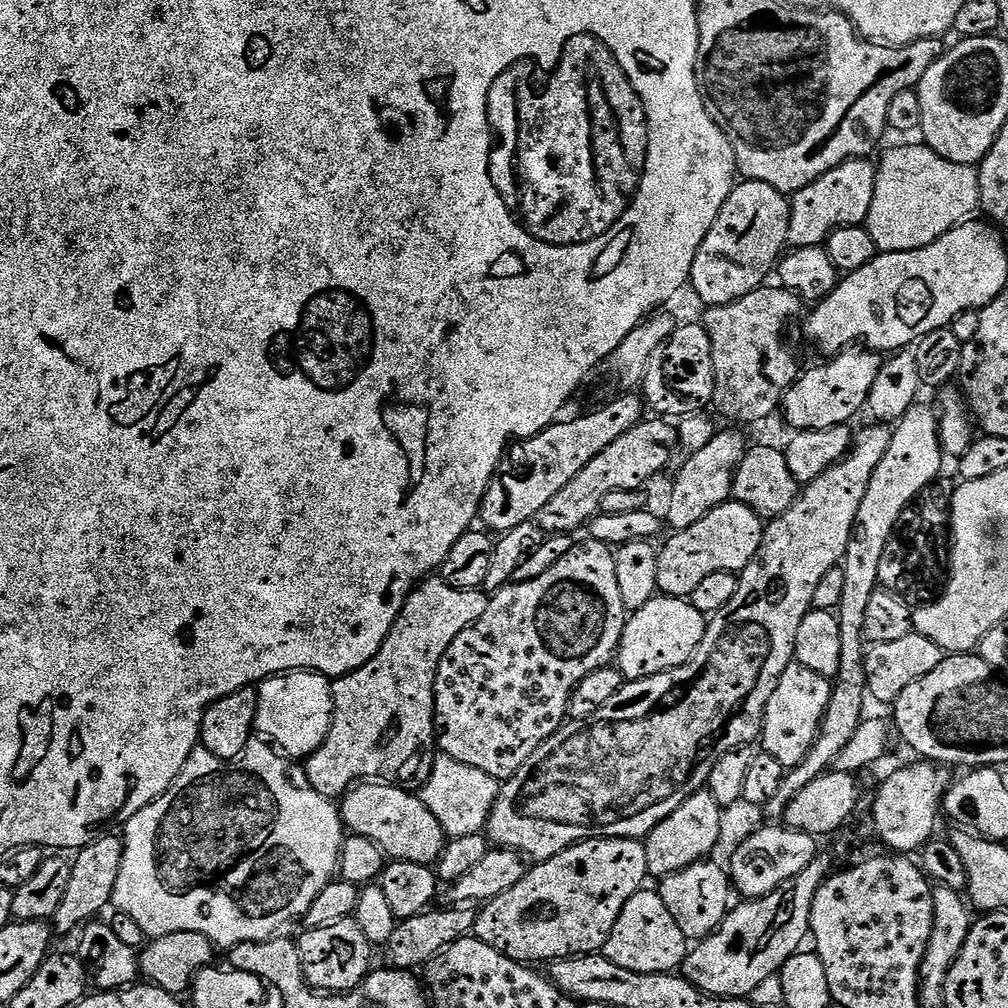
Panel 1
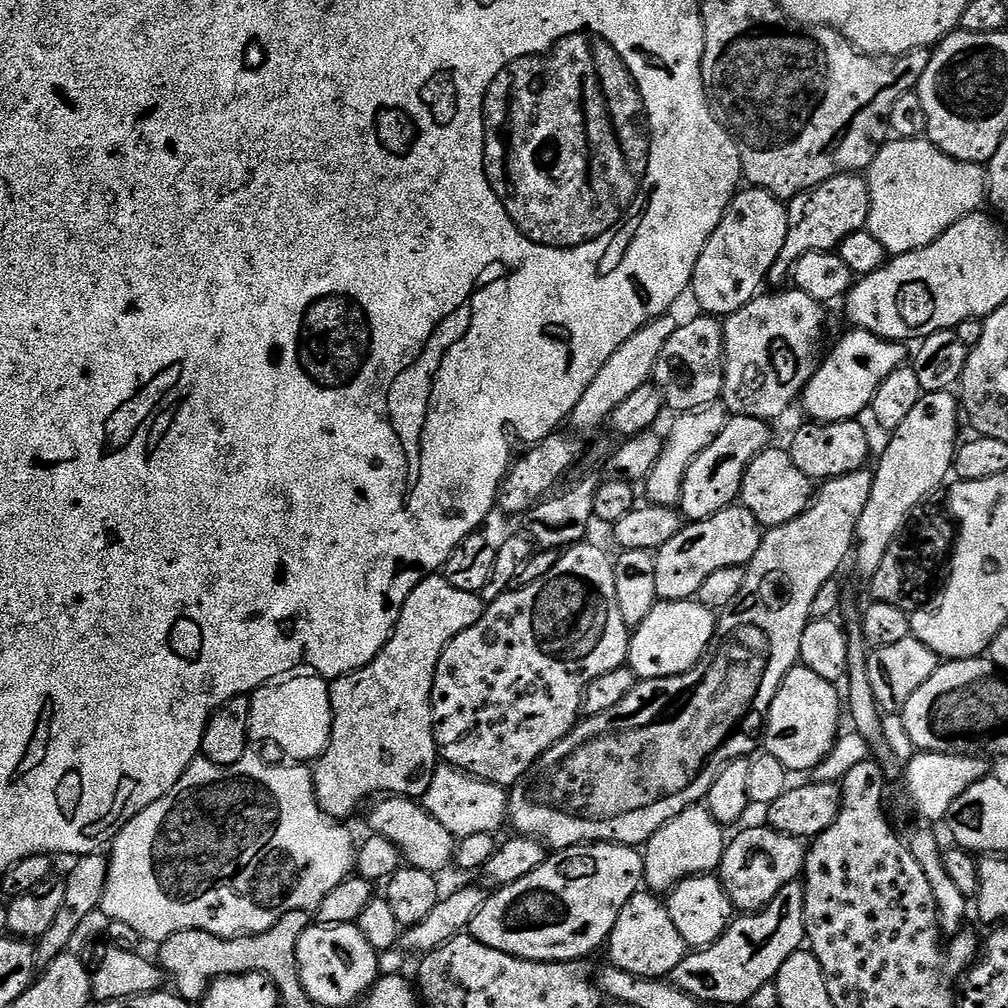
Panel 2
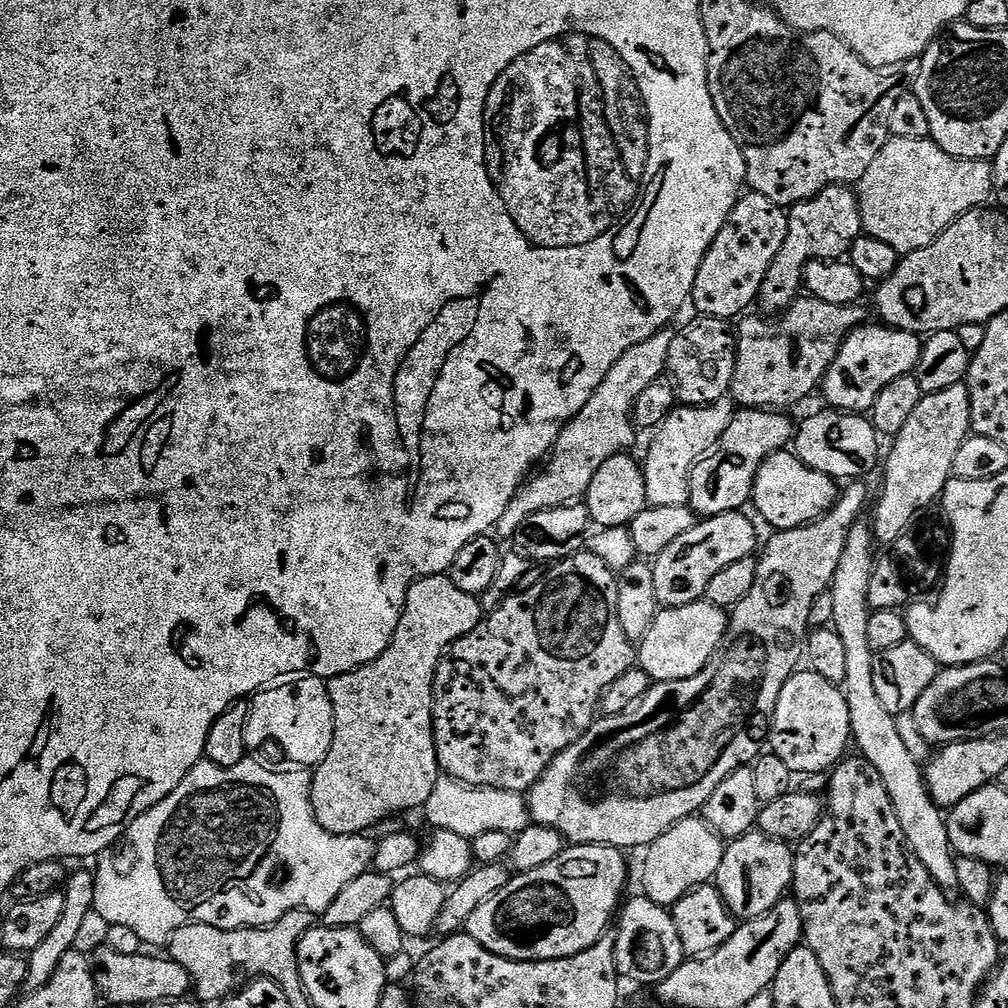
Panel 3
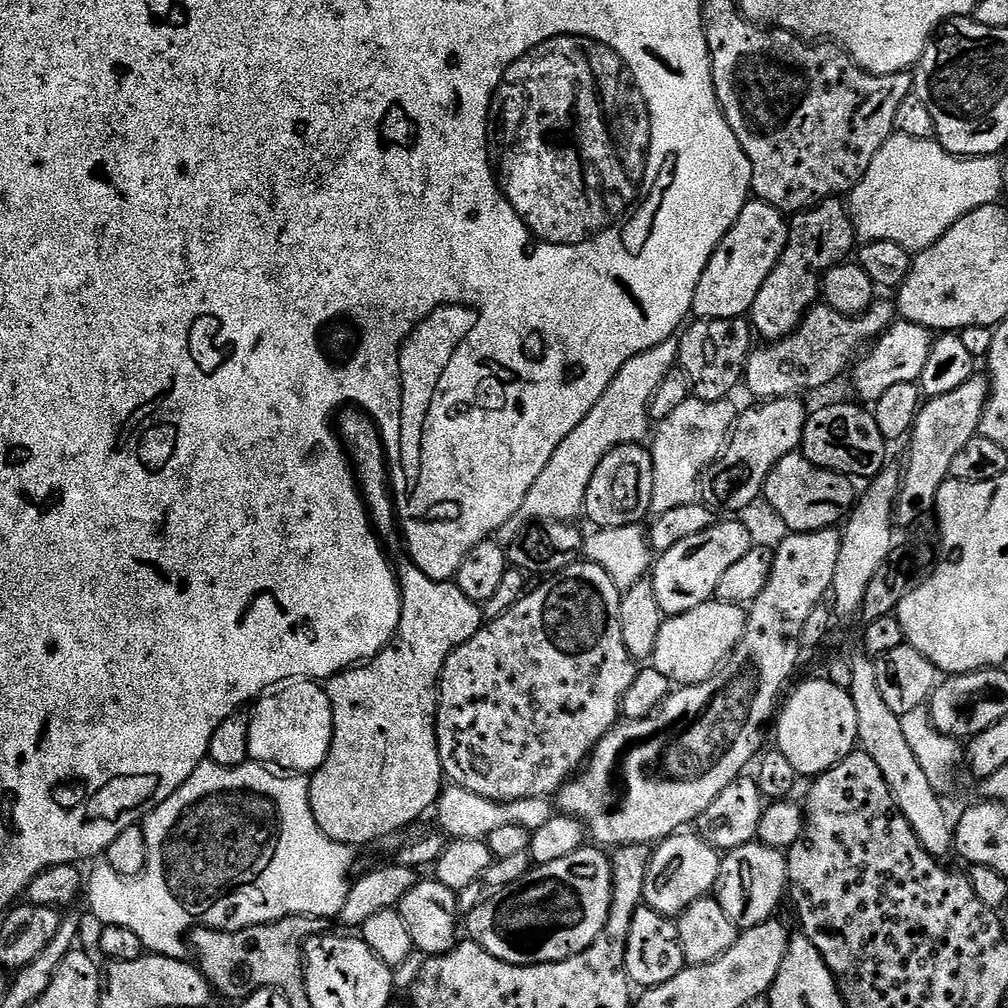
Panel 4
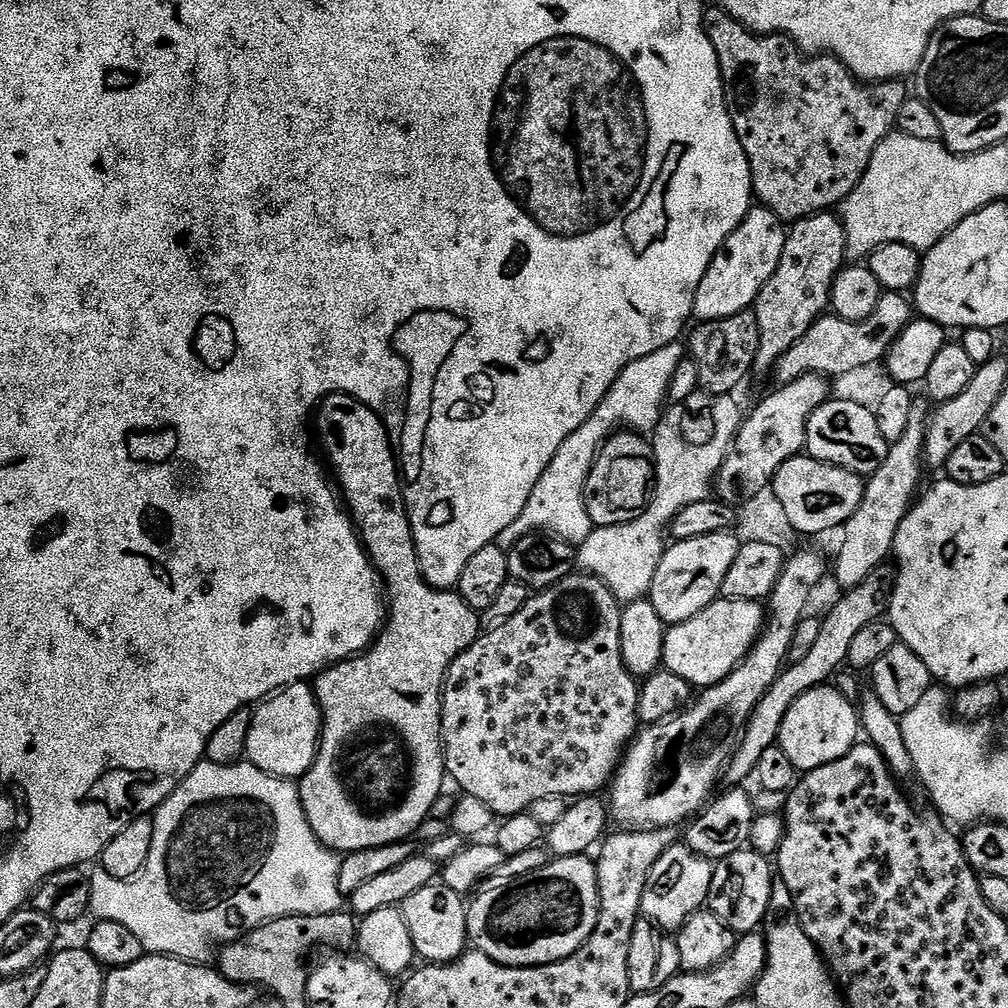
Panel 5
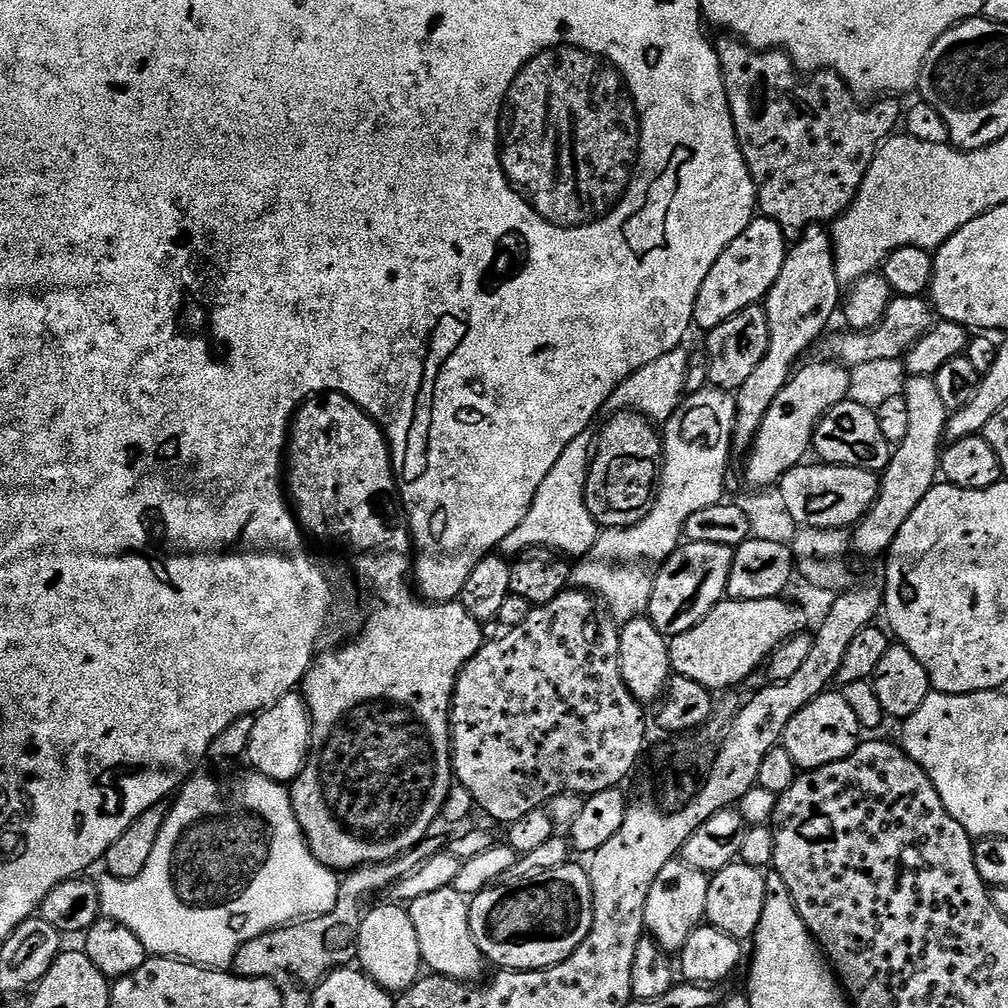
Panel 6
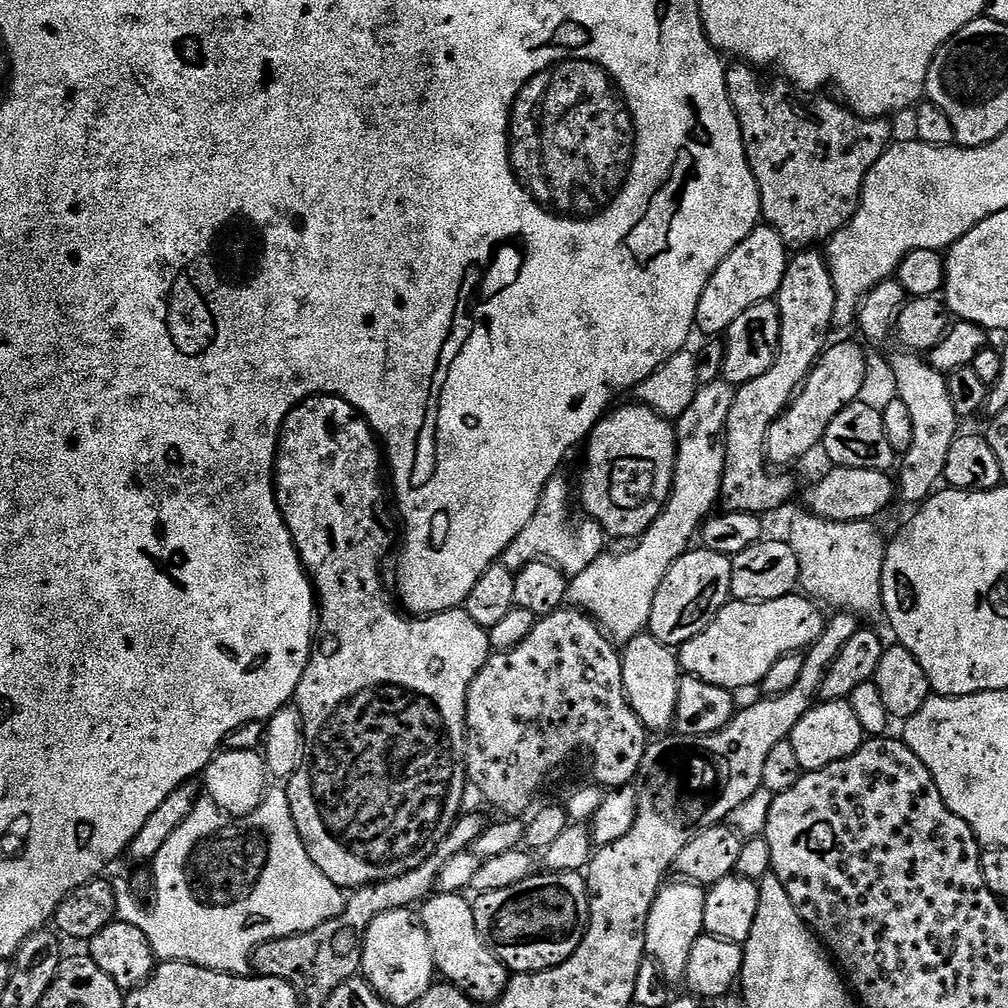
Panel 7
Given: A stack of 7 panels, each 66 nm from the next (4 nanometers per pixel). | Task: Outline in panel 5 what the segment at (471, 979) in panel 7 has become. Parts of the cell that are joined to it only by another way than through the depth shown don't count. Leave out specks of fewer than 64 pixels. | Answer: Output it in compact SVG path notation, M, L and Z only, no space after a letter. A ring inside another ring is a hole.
M433 882L410 894L399 904L402 918L410 930L410 938L416 947L417 957L428 964L450 964L464 955L469 947L468 910L463 895L443 882Z

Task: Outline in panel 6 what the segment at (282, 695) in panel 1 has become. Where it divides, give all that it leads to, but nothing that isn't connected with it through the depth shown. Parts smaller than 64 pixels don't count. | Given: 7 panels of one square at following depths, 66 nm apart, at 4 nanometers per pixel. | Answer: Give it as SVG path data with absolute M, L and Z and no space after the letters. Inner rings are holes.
M288 693L257 715L254 730L246 753L253 768L268 780L291 783L304 768L308 749L311 748L311 716L308 705L299 693Z

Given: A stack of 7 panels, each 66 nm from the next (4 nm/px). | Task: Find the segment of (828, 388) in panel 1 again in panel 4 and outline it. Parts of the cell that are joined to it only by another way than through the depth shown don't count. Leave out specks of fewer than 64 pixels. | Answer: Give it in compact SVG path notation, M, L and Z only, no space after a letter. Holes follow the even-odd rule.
M901 319L899 322L887 328L863 353L862 358L855 361L851 369L852 384L856 392L864 402L875 402L890 390L890 386L899 384L914 384L919 381L922 369L926 367L926 358L930 358L930 350L934 336L931 331L917 324L911 324L909 320Z

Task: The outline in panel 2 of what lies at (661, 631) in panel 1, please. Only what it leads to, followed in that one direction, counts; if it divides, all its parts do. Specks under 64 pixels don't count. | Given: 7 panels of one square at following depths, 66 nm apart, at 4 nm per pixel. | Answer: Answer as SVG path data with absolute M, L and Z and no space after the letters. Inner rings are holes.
M699 599L660 600L654 606L654 610L650 610L650 614L646 614L644 621L631 633L627 667L631 668L640 680L657 680L690 671L708 653L708 647L716 637L717 619L717 613L709 610L705 604L701 604Z

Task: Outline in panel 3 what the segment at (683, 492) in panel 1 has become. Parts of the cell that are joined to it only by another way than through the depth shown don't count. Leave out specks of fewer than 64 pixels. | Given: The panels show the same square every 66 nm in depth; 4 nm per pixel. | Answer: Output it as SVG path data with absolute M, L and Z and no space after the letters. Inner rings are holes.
M740 408L726 426L720 443L704 457L692 472L688 504L697 517L707 518L741 511L752 498L754 482L762 462L793 443L794 420L780 410Z

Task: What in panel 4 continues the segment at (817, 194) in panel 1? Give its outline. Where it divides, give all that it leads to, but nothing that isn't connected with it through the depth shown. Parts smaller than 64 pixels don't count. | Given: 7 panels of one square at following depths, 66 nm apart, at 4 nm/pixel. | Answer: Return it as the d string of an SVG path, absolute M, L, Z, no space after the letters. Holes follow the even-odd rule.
M833 198L823 200L820 204L815 204L813 208L808 208L804 212L795 213L791 217L788 226L788 241L774 266L770 270L770 278L762 282L762 290L758 290L758 298L754 298L750 313L750 323L757 337L765 336L765 341L775 342L791 336L796 327L804 320L804 315L821 299L822 281L824 274L835 268L838 264L843 264L849 259L848 256L857 247L858 241L856 231L852 225L852 219L848 217L848 209L839 199Z

